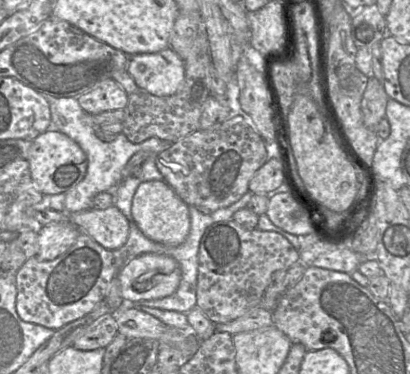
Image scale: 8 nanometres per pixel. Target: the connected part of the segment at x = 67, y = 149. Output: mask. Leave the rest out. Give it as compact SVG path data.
M49 129L31 140L29 167L31 178L41 193L44 195L65 194L85 177L88 159L77 142L56 129Z

